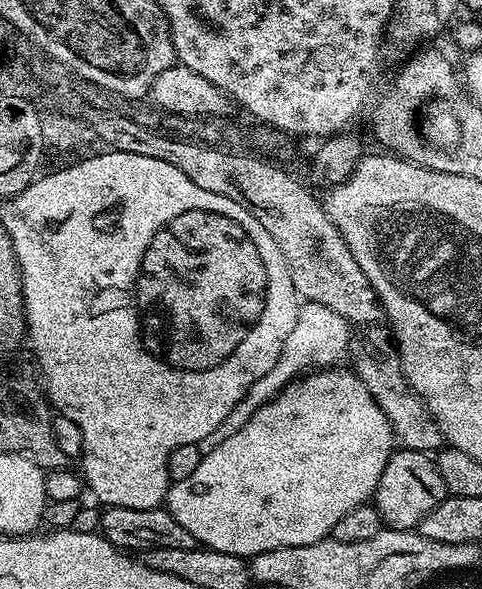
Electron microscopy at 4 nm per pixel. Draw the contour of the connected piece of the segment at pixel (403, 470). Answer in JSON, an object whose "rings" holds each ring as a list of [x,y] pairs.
{"rings":[[[402,447],[390,456],[379,478],[375,503],[386,529],[413,530],[427,518],[427,514],[431,514],[431,510],[435,510],[435,506],[439,506],[439,502],[445,500],[446,495],[443,474],[439,474],[436,459],[428,452]]]}

